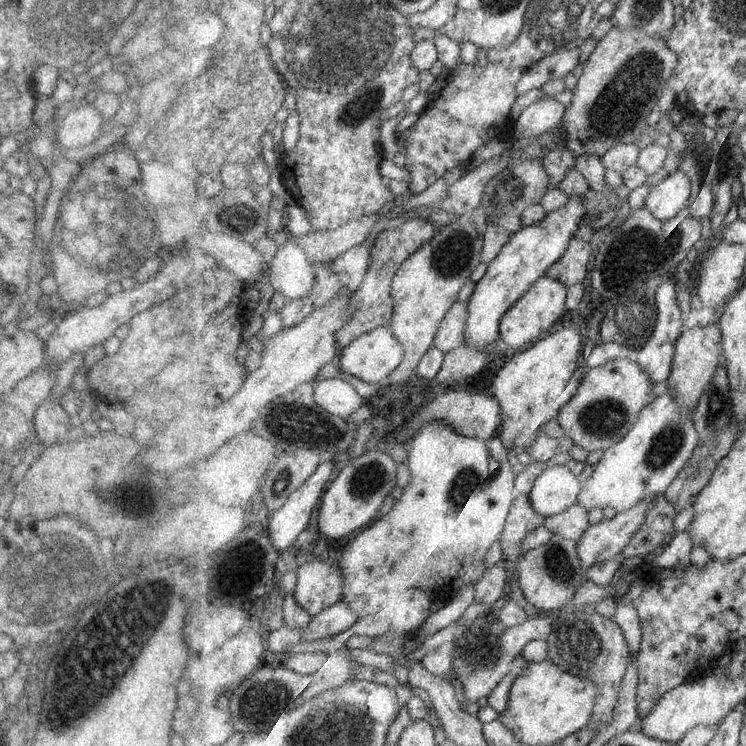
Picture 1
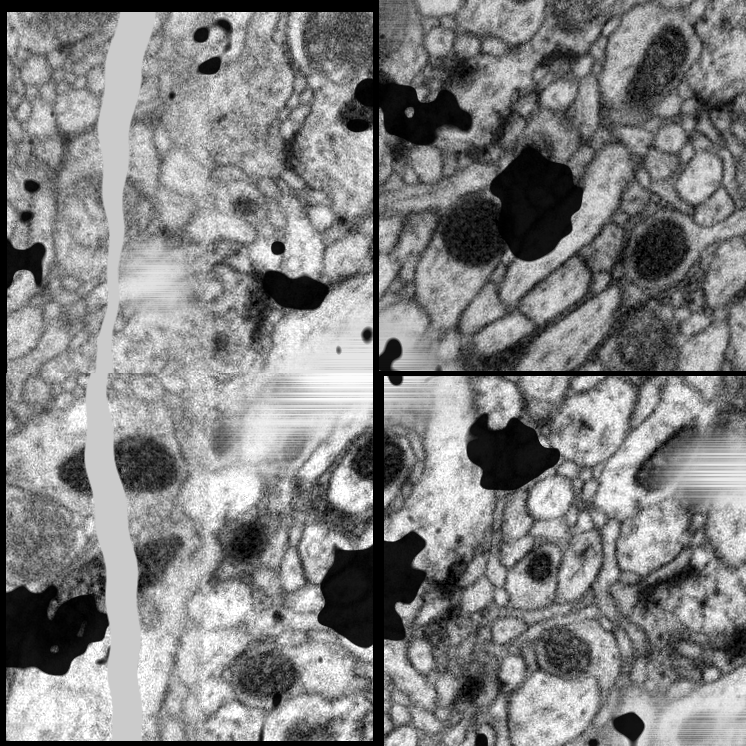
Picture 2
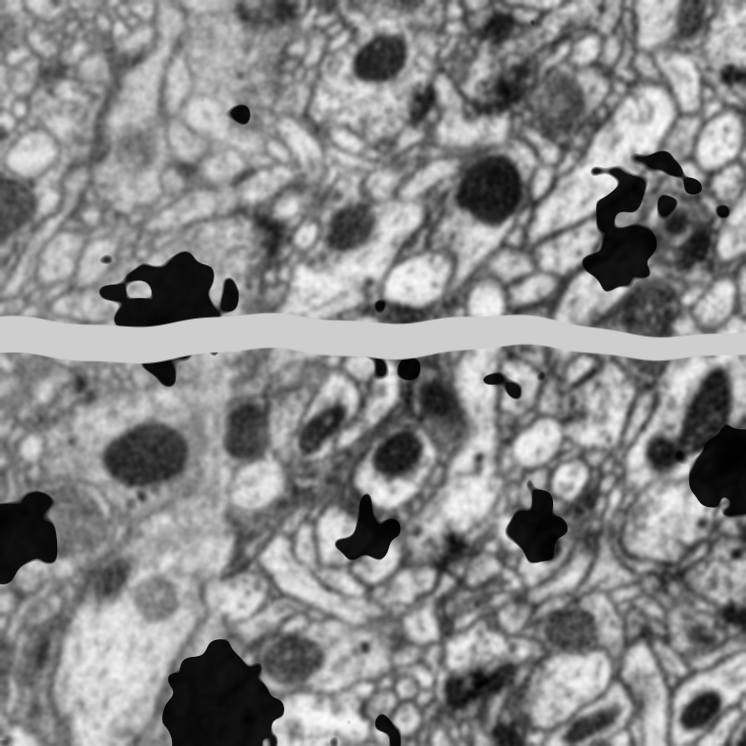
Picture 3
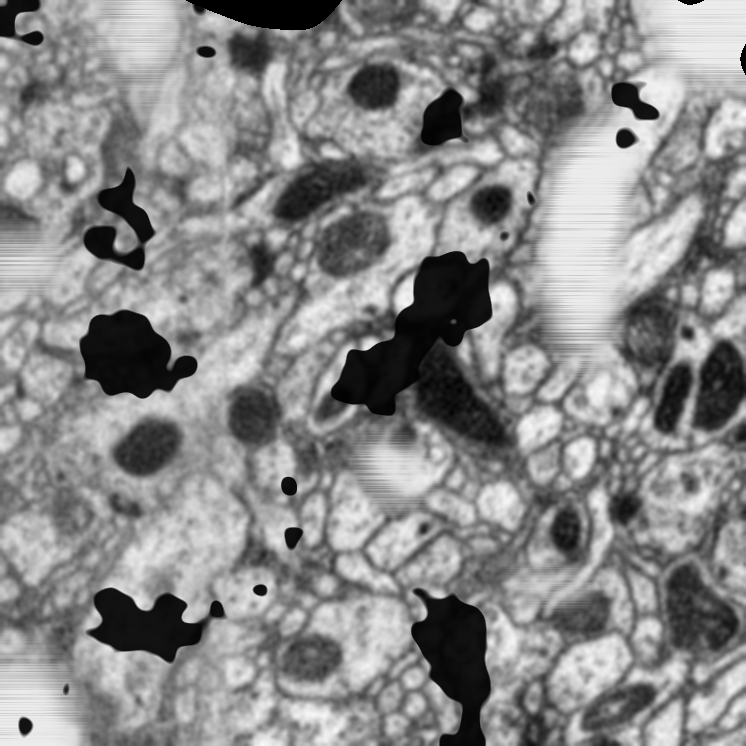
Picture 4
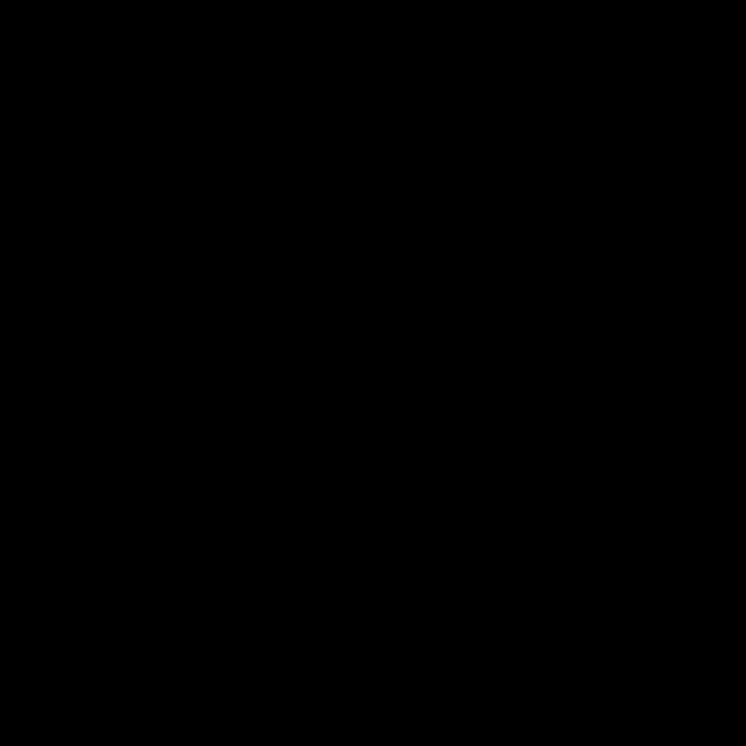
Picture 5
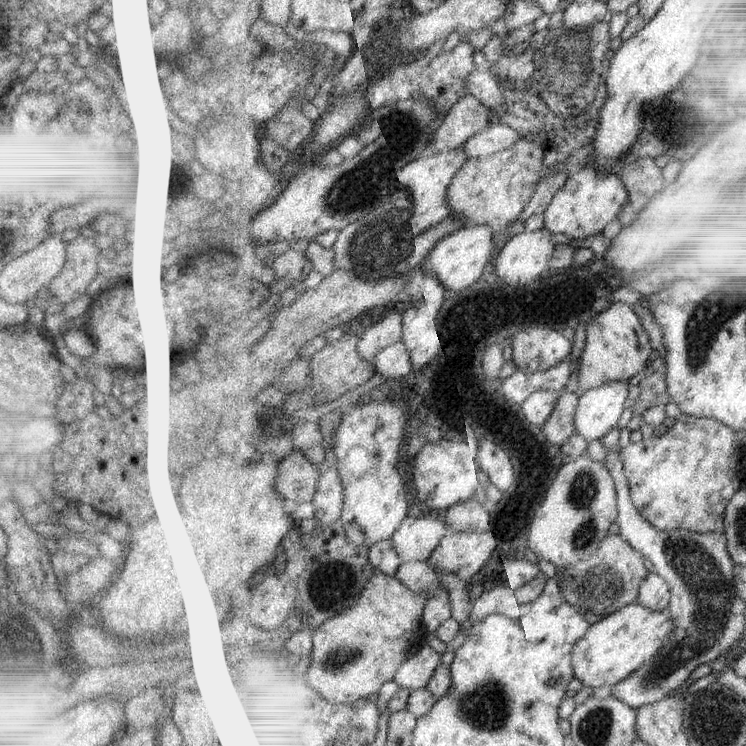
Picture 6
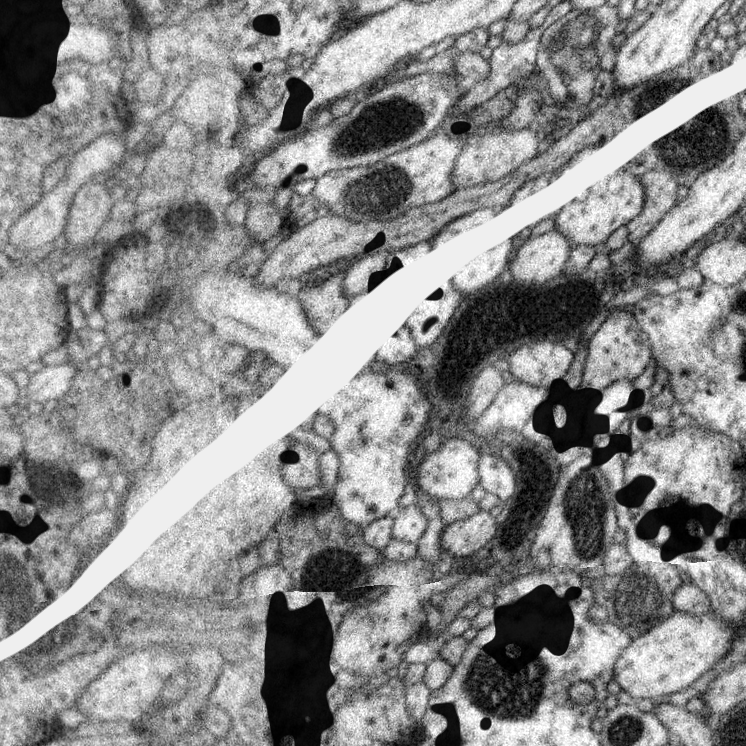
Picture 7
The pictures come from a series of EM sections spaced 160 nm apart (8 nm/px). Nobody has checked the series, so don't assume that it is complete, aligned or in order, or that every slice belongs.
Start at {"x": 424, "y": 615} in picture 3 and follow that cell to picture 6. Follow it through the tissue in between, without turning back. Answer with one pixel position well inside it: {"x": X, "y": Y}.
{"x": 421, "y": 577}

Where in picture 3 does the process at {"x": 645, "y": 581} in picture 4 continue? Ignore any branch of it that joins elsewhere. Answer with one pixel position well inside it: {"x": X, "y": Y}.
{"x": 637, "y": 625}

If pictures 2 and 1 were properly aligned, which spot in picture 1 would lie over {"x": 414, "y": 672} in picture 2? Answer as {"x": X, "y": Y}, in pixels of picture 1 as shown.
{"x": 426, "y": 662}

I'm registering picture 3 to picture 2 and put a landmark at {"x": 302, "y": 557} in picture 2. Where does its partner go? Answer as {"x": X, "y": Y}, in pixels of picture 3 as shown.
{"x": 317, "y": 552}

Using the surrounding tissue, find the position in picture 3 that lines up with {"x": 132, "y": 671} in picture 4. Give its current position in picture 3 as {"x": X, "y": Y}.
{"x": 122, "y": 673}

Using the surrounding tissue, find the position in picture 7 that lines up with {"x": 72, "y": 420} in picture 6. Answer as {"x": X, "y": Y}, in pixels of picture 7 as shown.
{"x": 73, "y": 375}

